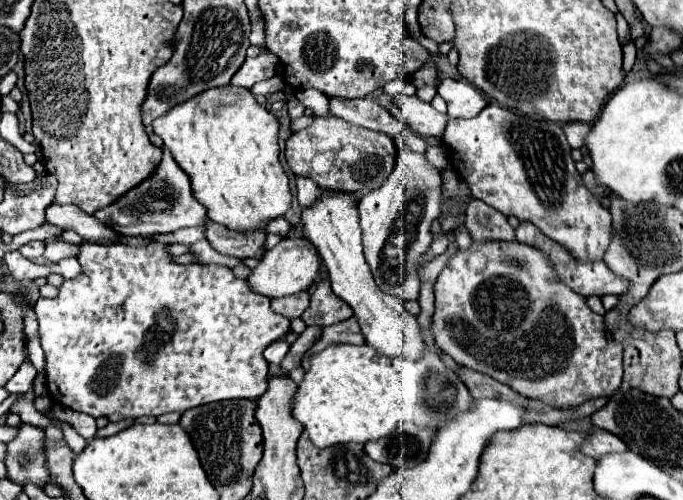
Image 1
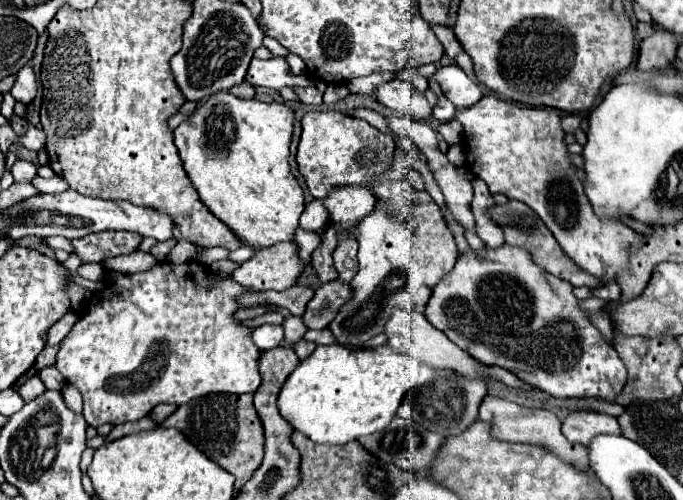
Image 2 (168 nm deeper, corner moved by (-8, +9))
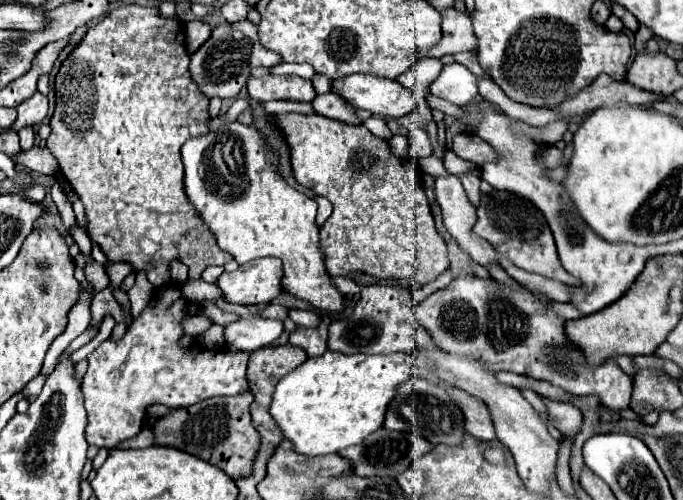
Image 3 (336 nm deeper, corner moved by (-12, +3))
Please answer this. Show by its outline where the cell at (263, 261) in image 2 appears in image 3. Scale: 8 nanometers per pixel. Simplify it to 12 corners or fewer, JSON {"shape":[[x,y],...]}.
{"shape":[[258,258],[224,272],[232,304],[266,304],[282,292],[282,262]]}

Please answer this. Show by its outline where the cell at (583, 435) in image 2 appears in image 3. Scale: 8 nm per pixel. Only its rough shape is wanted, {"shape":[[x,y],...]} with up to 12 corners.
{"shape":[[546,400],[552,424],[564,438],[580,432],[584,418],[576,406]]}

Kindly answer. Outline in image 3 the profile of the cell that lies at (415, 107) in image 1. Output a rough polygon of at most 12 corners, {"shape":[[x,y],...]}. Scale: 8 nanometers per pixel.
{"shape":[[368,74],[334,80],[332,92],[380,116],[414,110],[408,88]]}

